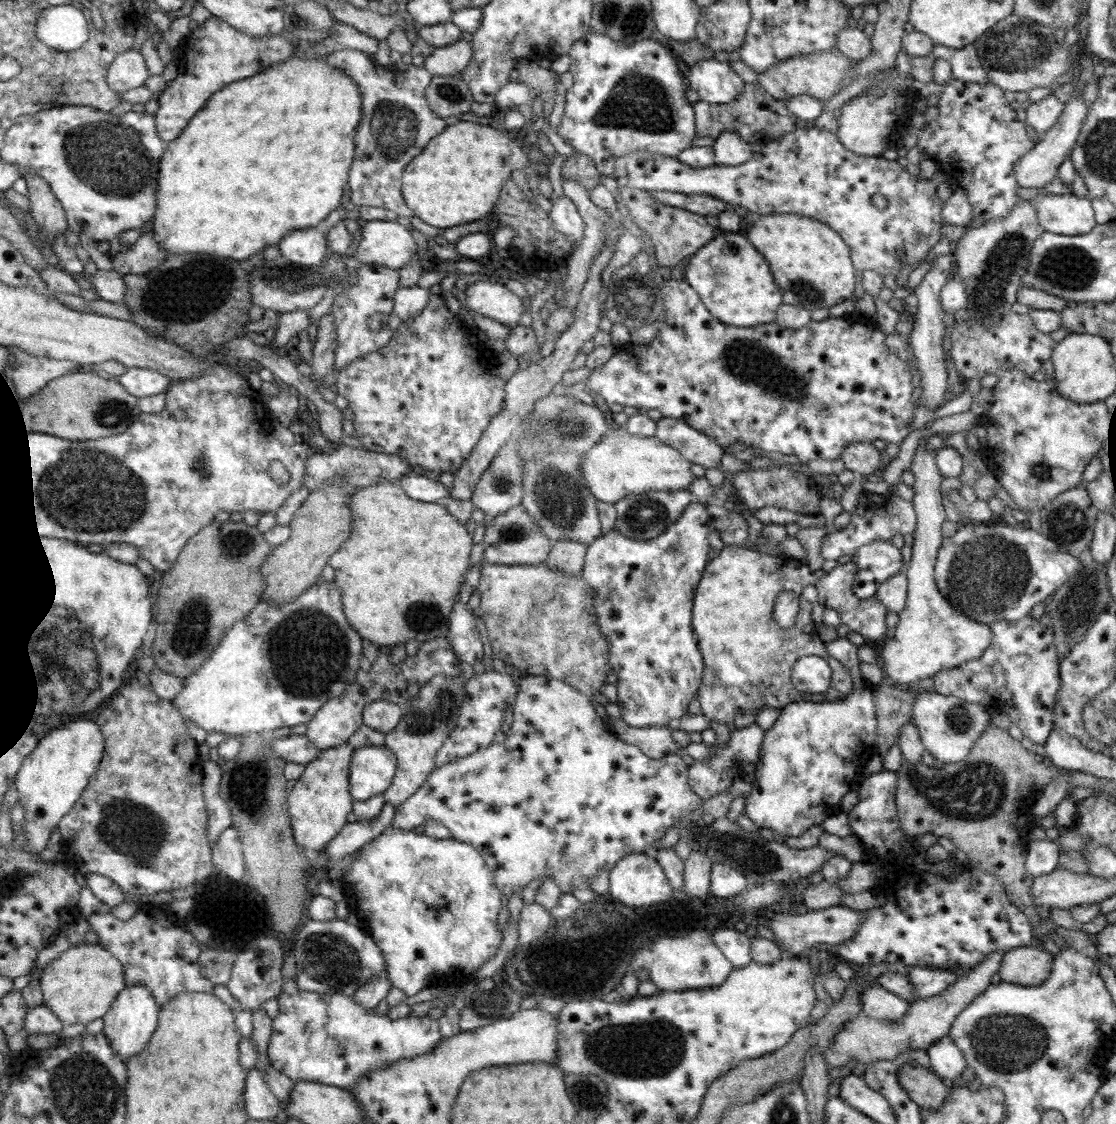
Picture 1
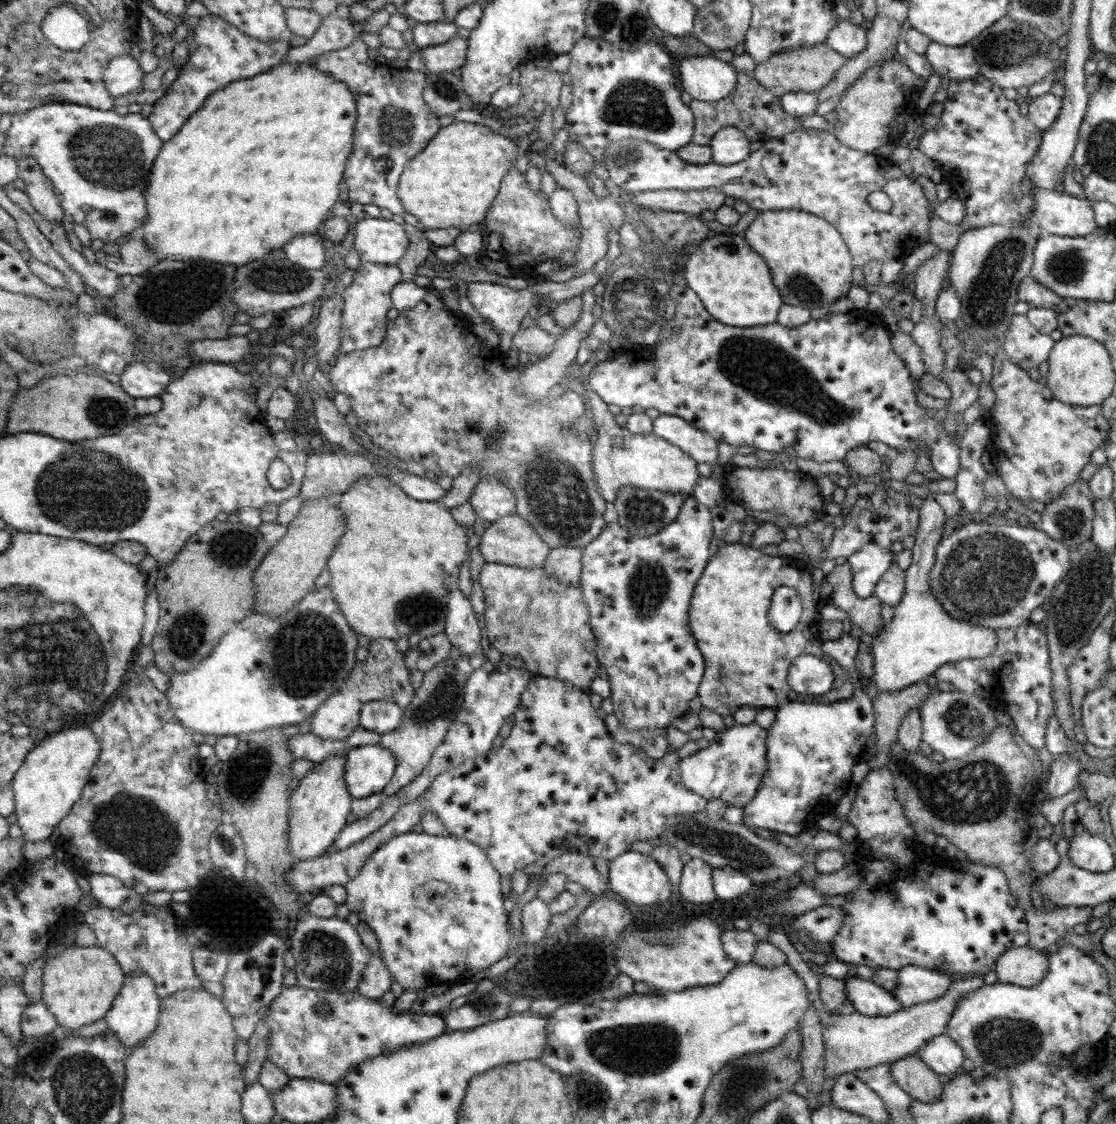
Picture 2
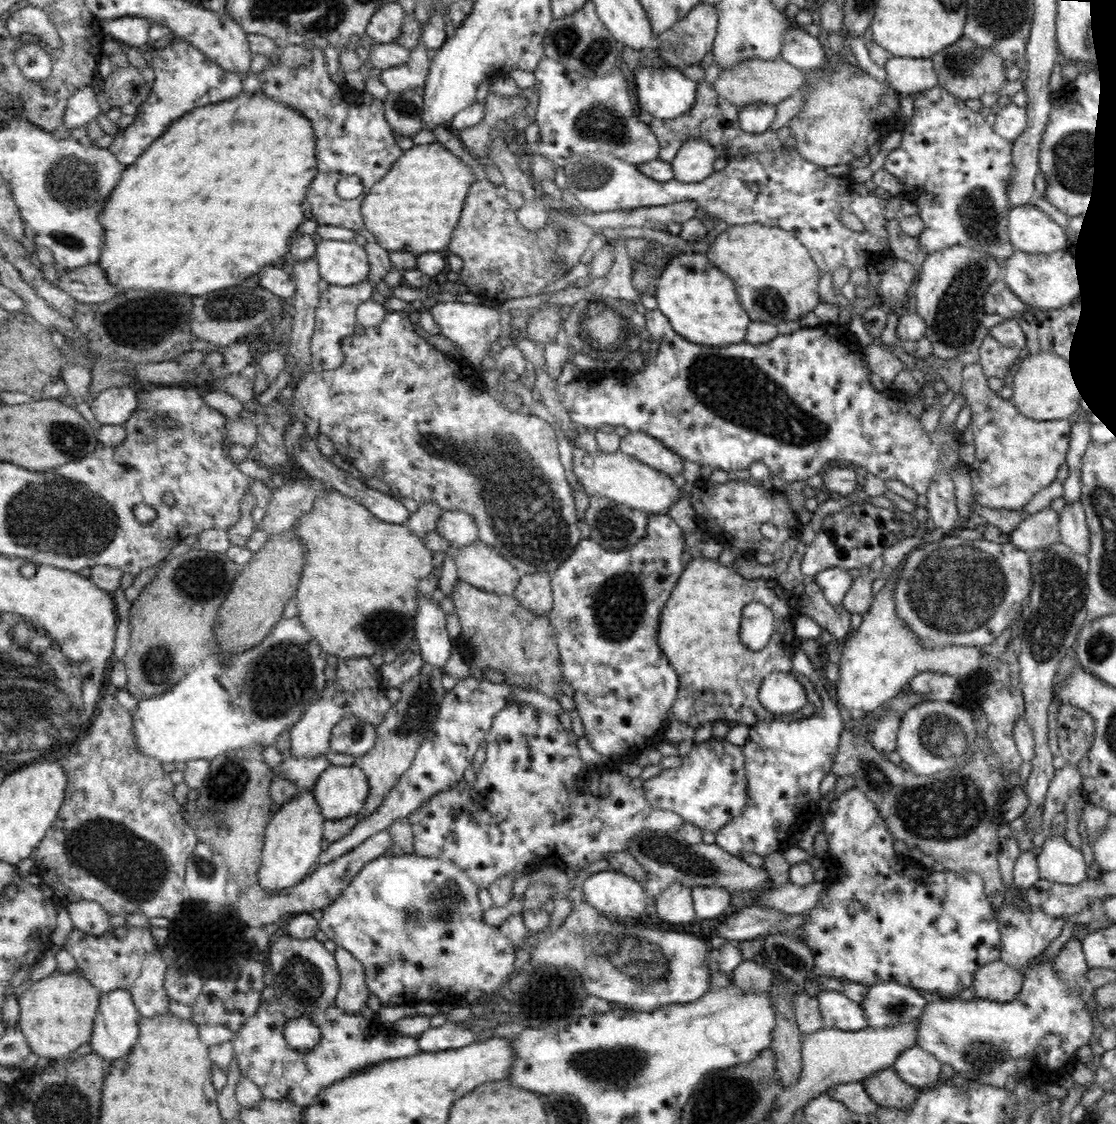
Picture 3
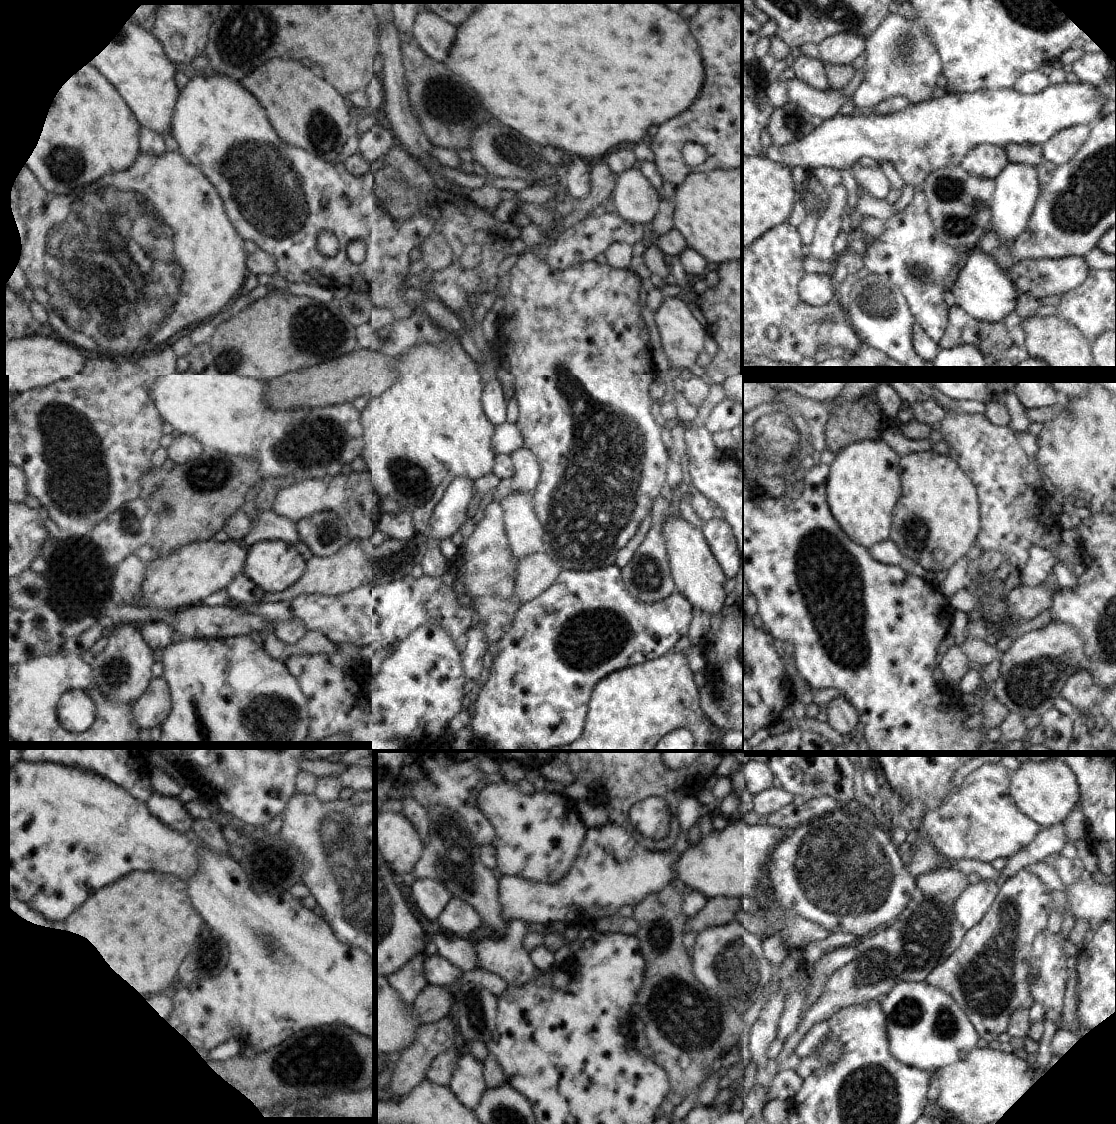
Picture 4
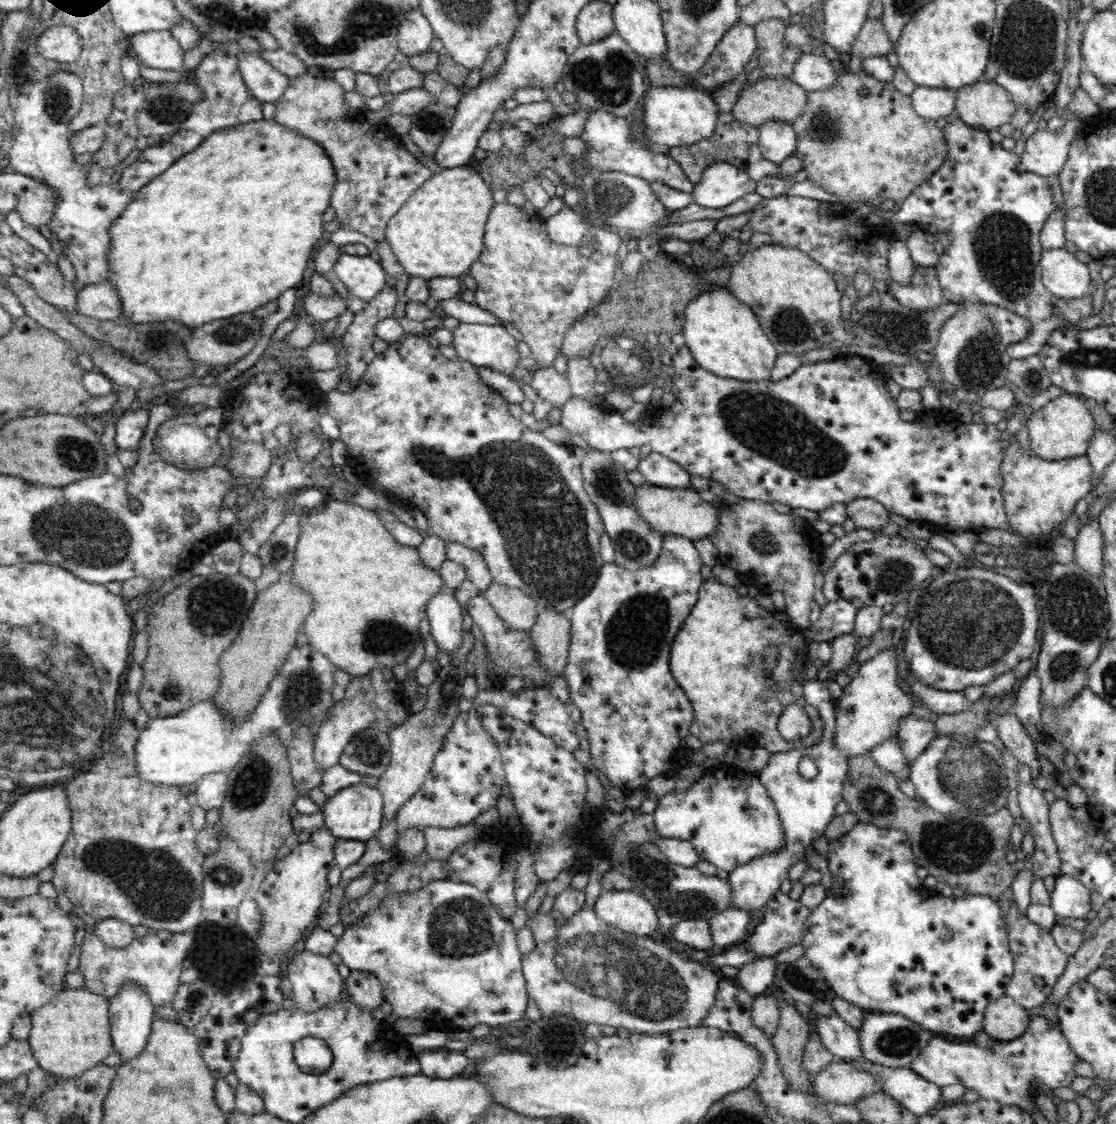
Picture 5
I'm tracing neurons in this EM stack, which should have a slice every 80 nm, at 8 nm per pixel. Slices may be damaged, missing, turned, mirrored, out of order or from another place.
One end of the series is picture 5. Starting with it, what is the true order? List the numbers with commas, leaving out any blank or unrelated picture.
5, 4, 3, 2, 1

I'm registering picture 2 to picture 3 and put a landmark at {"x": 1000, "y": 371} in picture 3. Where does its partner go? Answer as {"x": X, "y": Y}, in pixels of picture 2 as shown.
{"x": 1031, "y": 357}

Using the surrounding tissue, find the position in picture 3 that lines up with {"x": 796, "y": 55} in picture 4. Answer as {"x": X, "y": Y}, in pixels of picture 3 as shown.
{"x": 358, "y": 54}

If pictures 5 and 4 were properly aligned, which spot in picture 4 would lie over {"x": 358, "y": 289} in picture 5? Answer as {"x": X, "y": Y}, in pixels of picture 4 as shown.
{"x": 625, "y": 200}

